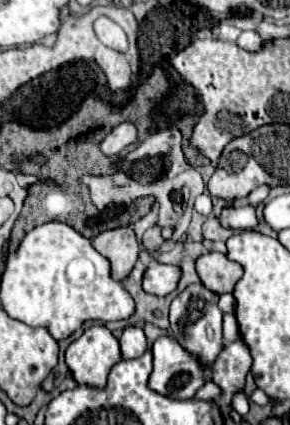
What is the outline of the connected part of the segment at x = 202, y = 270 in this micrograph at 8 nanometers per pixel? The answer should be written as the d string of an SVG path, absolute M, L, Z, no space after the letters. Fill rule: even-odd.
M206 252L196 260L196 272L204 286L216 294L232 292L232 286L236 284L236 278L240 278L242 270L236 266L236 262L228 260L220 252Z

